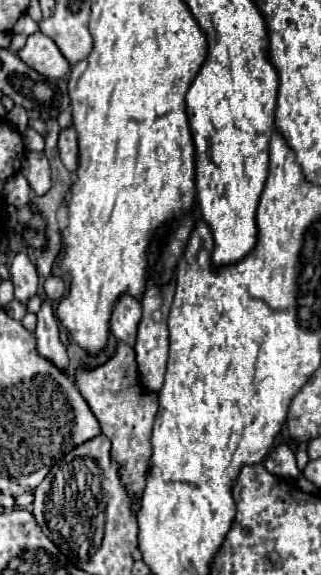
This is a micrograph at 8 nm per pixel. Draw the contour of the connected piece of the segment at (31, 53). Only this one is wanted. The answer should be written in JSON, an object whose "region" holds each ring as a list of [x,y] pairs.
{"region":[[[34,33],[28,37],[26,45],[18,51],[18,57],[34,71],[46,75],[48,79],[60,79],[68,73],[70,63],[64,59],[56,43],[44,33]]]}

